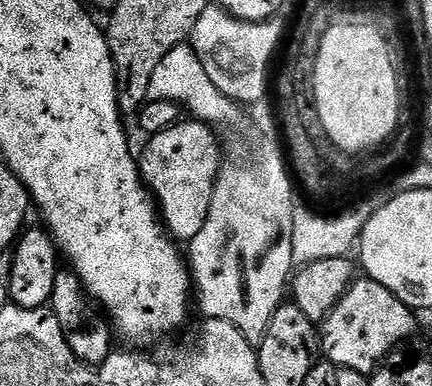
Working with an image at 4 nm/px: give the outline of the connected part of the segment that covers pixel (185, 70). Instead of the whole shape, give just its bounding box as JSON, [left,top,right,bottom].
[149,43,246,129]

